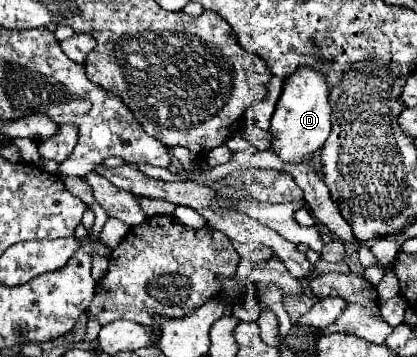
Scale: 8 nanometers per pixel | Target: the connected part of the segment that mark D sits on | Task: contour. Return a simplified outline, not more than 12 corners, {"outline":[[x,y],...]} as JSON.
{"outline":[[299,66],[271,118],[273,150],[301,162],[331,132],[329,84]]}

